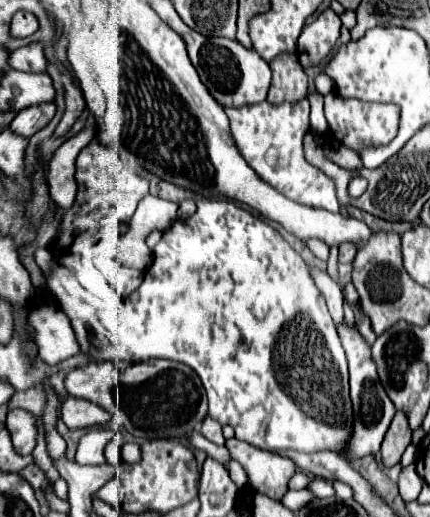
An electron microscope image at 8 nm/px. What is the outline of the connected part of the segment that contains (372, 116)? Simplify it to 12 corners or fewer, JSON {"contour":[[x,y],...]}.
{"contour":[[325,95],[325,141],[353,151],[397,135],[393,103]]}

